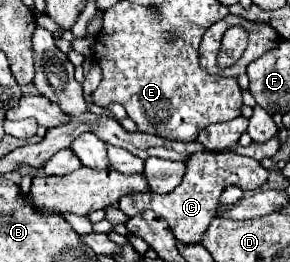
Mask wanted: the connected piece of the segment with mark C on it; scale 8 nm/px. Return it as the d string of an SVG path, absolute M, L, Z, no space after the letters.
M195 152L193 158L187 160L185 176L181 184L165 194L159 196L155 192L139 192L137 196L123 196L119 200L119 210L127 216L137 216L145 210L153 210L165 218L181 244L199 244L205 228L209 228L211 220L217 216L219 196L227 186L239 186L241 190L255 190L267 182L267 170L249 156L239 156L235 152Z

